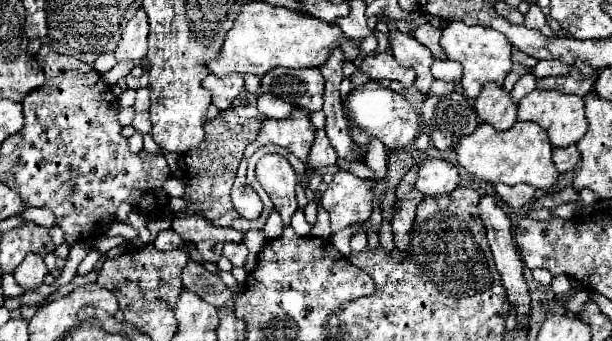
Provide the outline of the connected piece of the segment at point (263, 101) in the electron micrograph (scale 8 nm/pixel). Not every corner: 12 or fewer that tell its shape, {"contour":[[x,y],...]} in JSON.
{"contour":[[257,96],[257,108],[267,118],[287,118],[291,104],[271,96]]}

